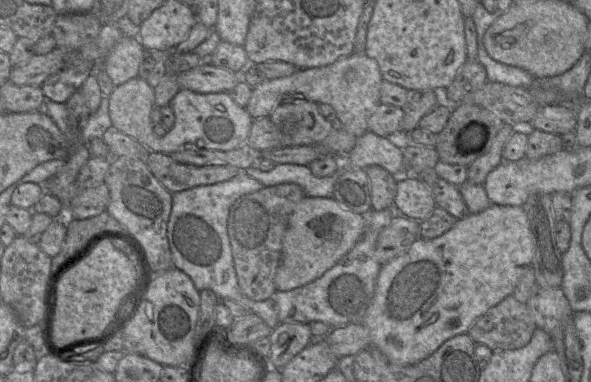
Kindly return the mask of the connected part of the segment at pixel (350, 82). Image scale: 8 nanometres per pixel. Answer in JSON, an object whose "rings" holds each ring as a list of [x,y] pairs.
{"rings":[[[353,52],[326,66],[298,69],[286,77],[264,80],[253,87],[251,97],[244,108],[253,119],[269,117],[285,99],[302,95],[317,104],[329,104],[336,112],[339,126],[359,138],[368,131],[368,119],[381,104],[382,81],[377,62],[365,53]]]}

